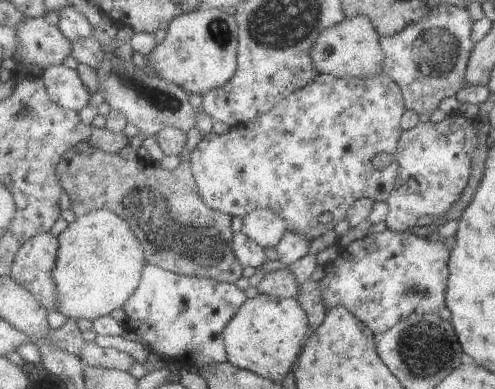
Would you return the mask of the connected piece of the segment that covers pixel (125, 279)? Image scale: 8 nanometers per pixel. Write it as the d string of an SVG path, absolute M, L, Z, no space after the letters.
M108 209L93 211L82 216L80 222L72 217L70 228L59 237L61 248L59 264L56 266L56 288L59 288L60 298L56 311L72 320L96 321L104 316L113 315L135 296L143 283L144 268L149 266L147 254L132 226L122 216Z

